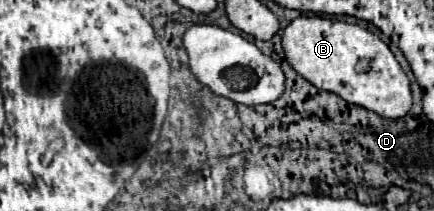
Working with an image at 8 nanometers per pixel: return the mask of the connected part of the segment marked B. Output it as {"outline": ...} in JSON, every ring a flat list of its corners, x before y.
{"outline":[[321,16,295,18,283,30,283,50,297,74,321,90,339,94,349,104,363,106,383,118,403,118,411,110,413,98,407,74,389,46,359,24]]}

